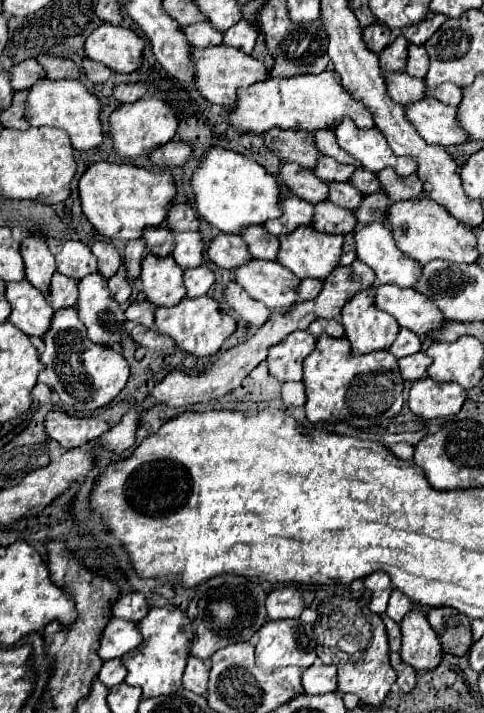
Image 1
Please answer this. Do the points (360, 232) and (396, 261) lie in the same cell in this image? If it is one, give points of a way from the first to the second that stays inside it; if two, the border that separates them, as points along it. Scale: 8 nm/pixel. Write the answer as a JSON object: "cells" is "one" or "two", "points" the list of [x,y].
{"cells":"one","points":[[382,239]]}

